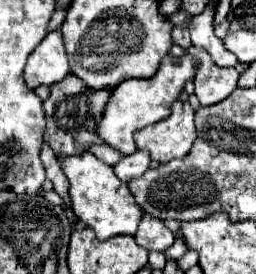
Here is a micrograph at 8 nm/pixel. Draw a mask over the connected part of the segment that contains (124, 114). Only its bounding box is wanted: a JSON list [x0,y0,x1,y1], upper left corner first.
[97,55,195,155]

